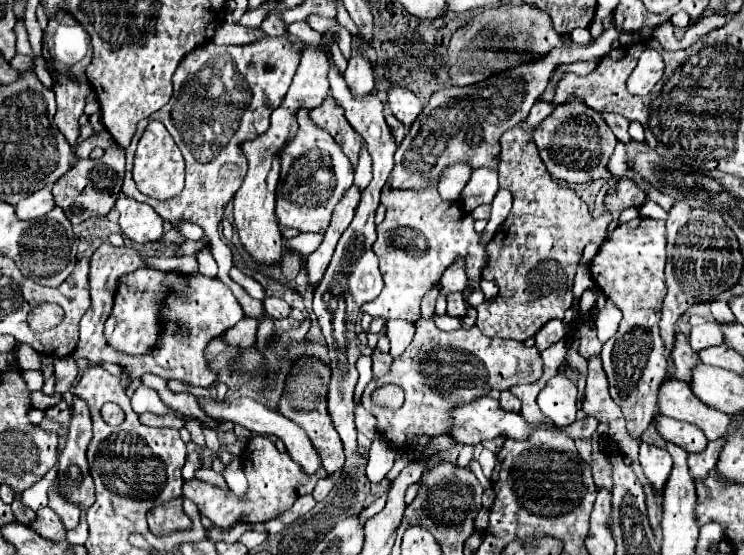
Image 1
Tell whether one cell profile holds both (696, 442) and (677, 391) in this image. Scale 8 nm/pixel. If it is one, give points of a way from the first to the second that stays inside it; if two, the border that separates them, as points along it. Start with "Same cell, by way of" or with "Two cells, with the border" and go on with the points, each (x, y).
Two cells, with the border (659, 413), (697, 426), (697, 429), (700, 429), (701, 433), (704, 433), (709, 441)

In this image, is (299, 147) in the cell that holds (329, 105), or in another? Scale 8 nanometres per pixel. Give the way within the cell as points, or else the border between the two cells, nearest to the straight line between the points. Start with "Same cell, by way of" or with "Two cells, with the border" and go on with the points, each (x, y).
Two cells, with the border (309, 111), (309, 119), (313, 122), (313, 125), (328, 132), (342, 147), (344, 154), (348, 156), (350, 162), (355, 167)

